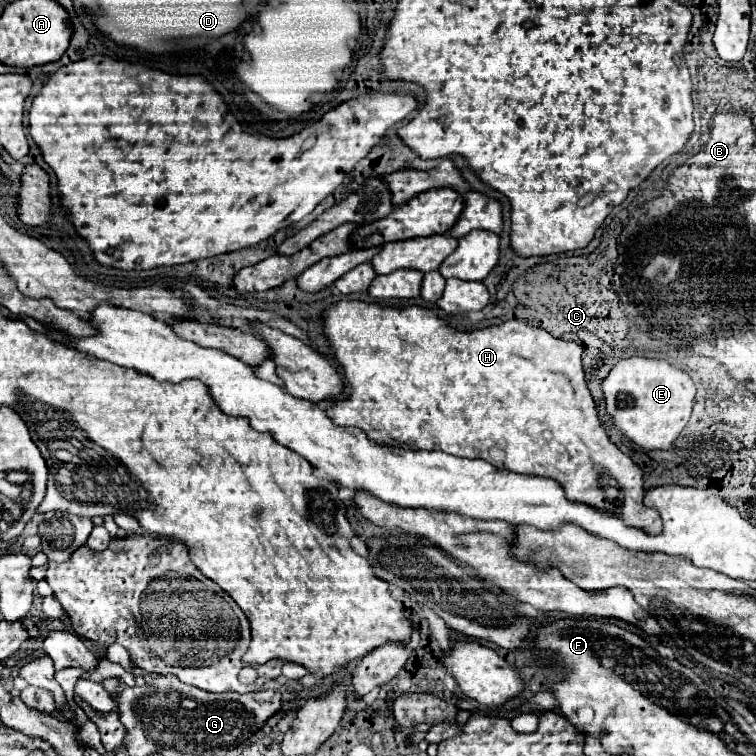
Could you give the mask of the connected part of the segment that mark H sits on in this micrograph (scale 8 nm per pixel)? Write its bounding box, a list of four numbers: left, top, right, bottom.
[324,301,662,535]

